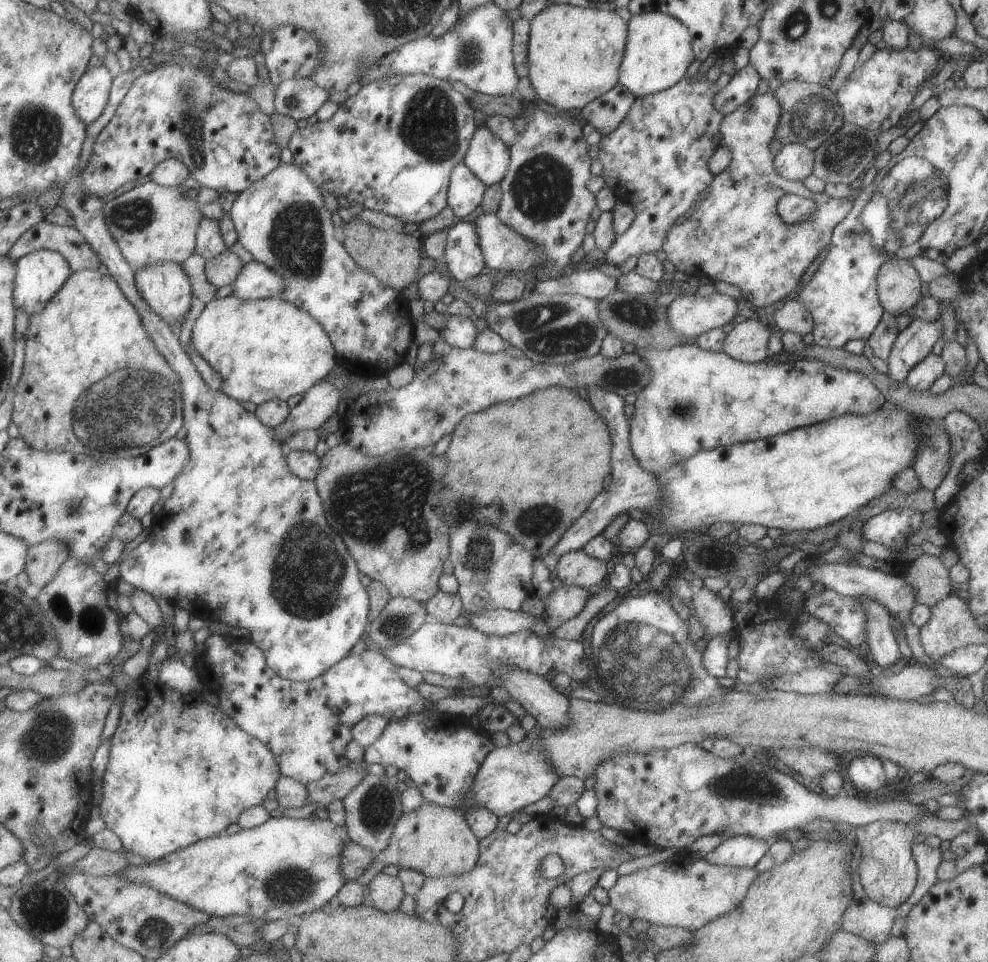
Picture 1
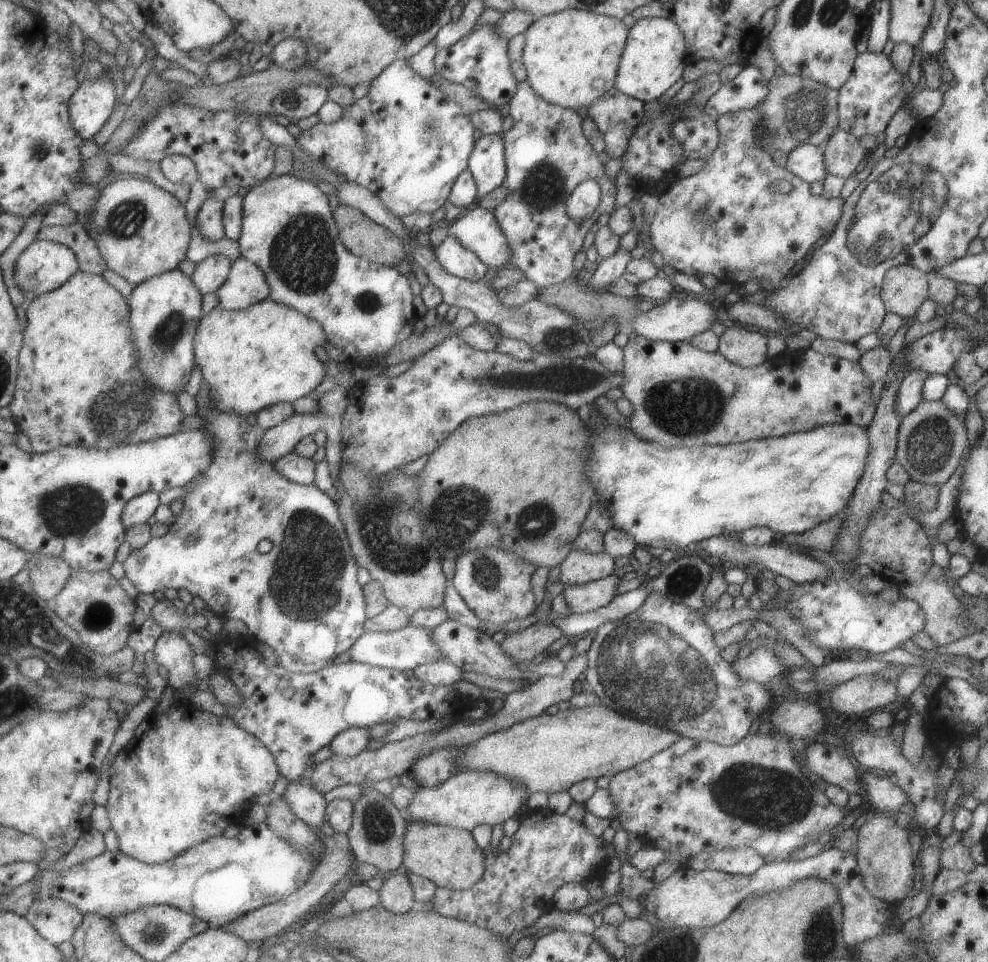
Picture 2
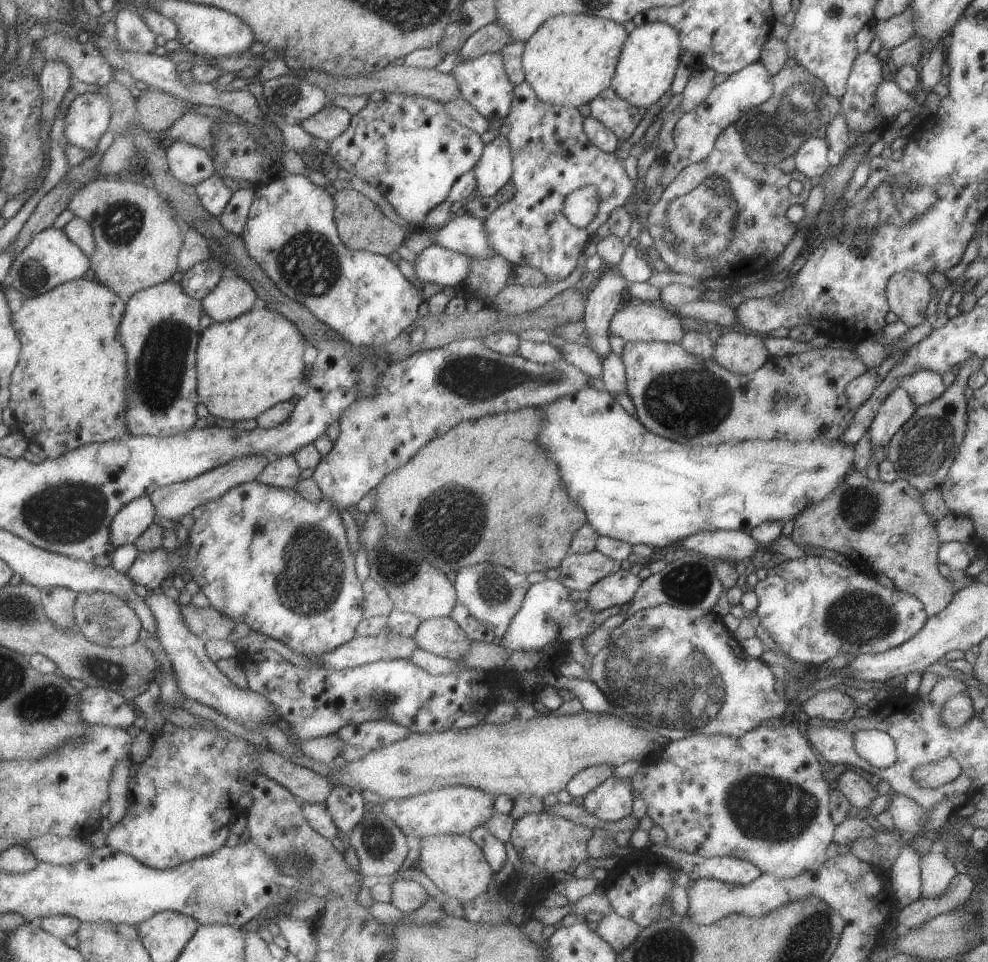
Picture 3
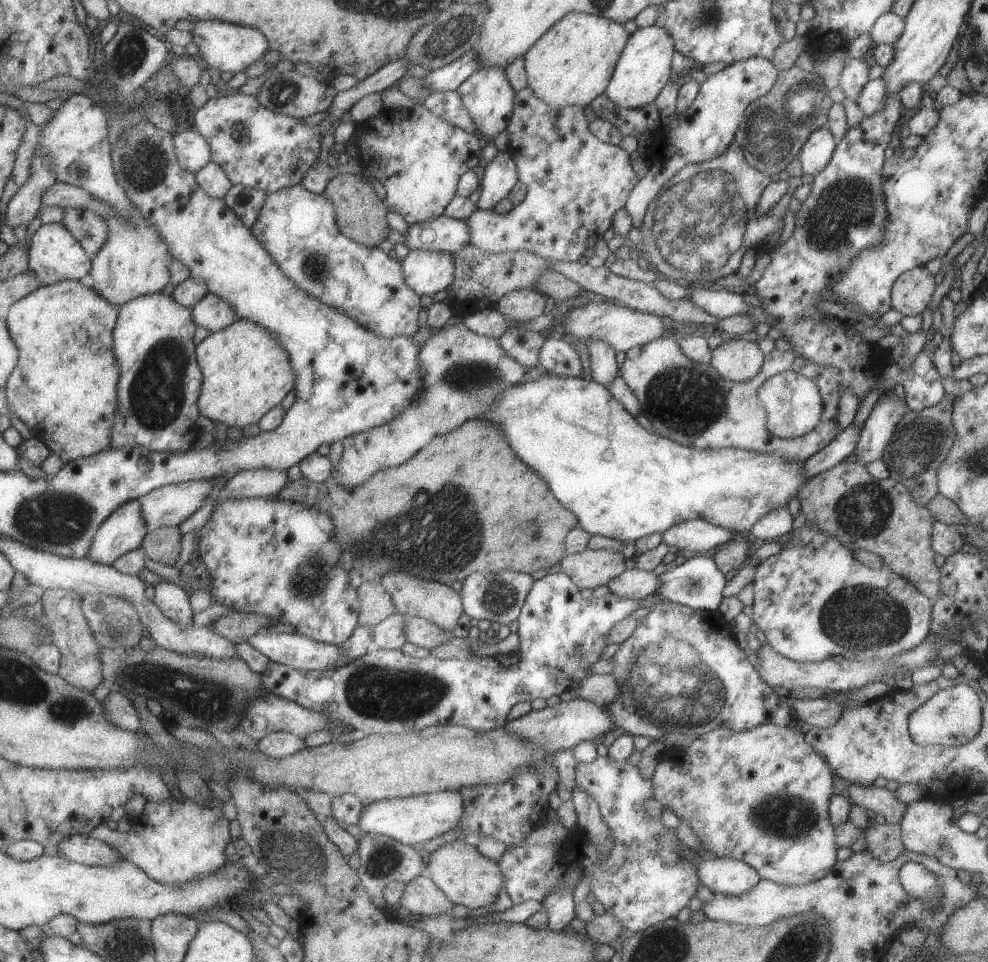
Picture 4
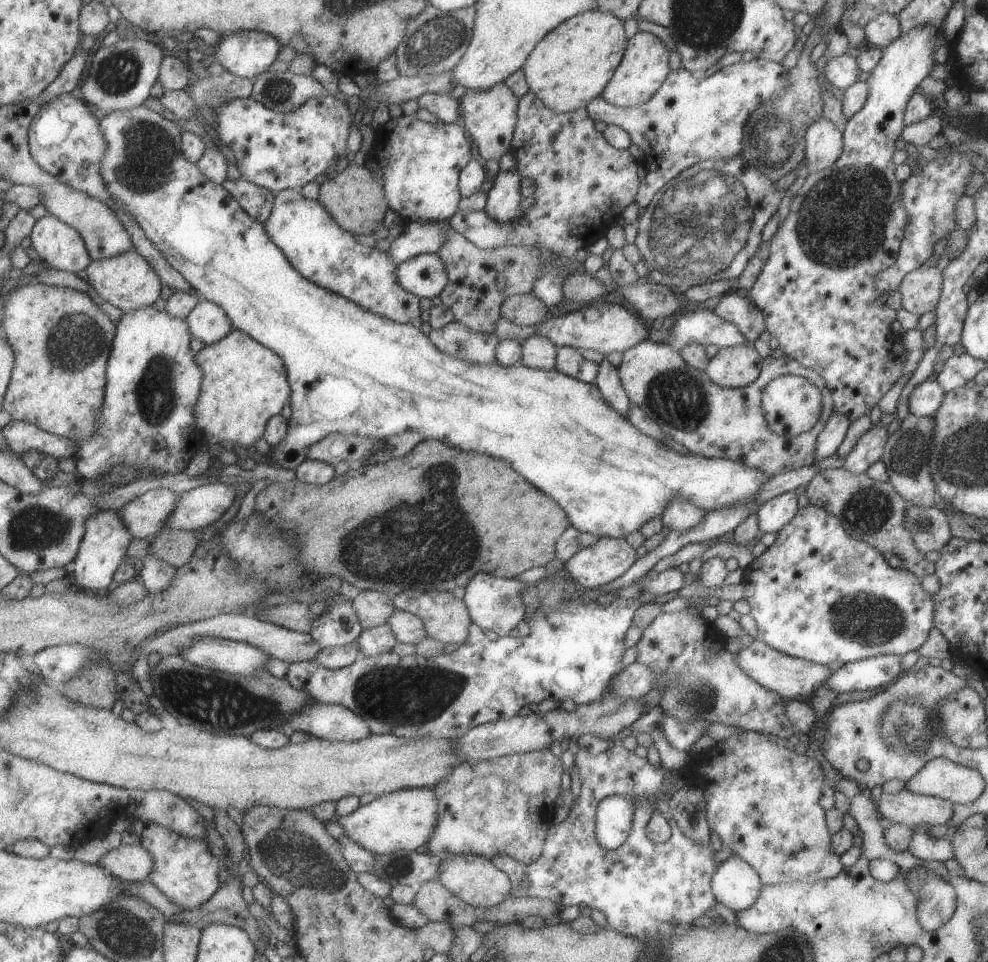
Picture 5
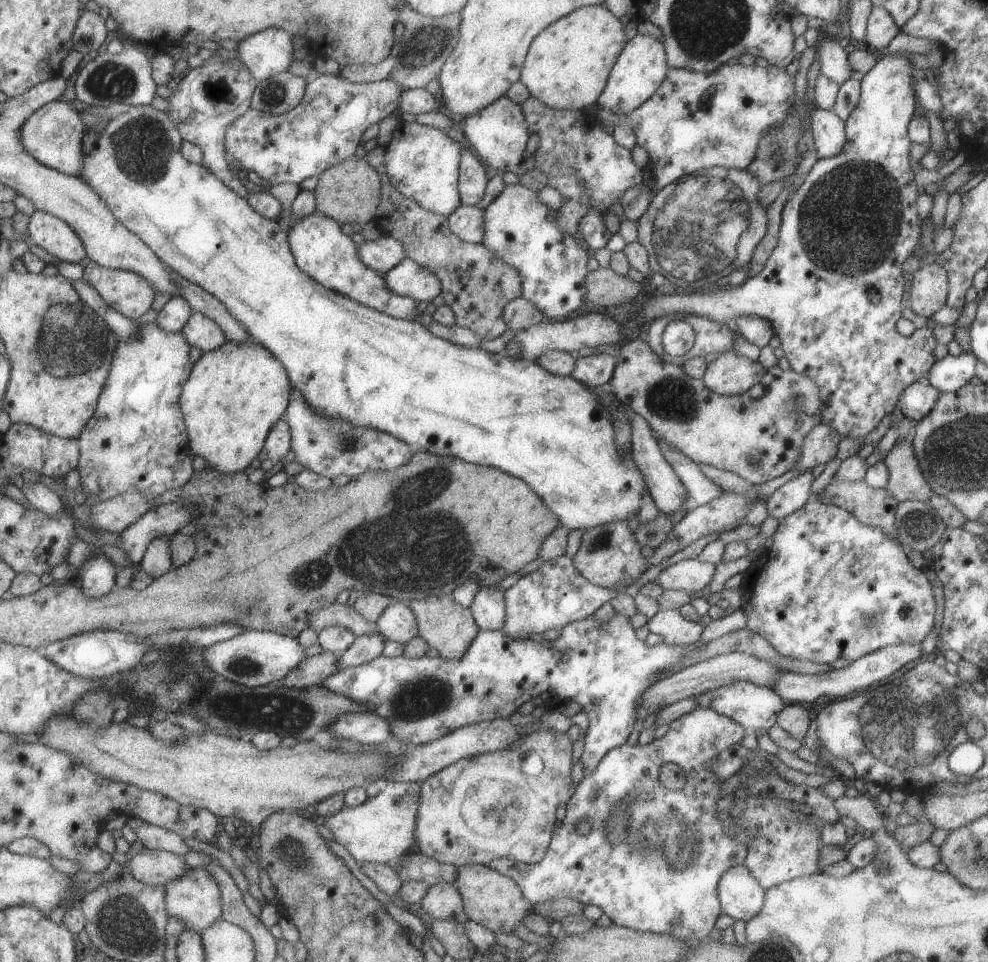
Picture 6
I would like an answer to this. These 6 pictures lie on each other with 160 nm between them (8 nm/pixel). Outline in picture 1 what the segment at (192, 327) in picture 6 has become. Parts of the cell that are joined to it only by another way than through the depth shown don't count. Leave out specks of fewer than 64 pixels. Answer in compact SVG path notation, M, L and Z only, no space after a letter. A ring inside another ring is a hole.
M245 263L234 283L233 295L241 300L280 299L285 292L285 278L264 263Z

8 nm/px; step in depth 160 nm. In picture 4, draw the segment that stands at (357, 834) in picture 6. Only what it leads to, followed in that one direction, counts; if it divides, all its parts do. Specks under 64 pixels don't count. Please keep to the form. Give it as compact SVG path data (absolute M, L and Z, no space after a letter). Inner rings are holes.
M459 791L370 801L362 808L358 826L362 833L385 835L403 844L419 848L426 840L441 836L443 832L457 827L463 812L462 806L463 799Z

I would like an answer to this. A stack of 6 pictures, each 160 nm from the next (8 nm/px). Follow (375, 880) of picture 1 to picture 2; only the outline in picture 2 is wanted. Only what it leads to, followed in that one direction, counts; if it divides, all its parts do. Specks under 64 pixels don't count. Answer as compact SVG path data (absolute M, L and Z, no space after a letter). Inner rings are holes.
M401 871L387 873L384 875L384 879L382 885L376 887L379 894L379 906L397 915L409 912L414 897L405 873Z

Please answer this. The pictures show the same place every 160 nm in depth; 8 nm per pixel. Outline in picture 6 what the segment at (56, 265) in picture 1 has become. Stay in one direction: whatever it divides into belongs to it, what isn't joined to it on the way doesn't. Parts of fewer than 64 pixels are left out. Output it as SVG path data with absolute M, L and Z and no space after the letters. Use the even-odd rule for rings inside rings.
M38 210L29 228L31 242L59 260L81 264L89 256L78 231L54 214Z

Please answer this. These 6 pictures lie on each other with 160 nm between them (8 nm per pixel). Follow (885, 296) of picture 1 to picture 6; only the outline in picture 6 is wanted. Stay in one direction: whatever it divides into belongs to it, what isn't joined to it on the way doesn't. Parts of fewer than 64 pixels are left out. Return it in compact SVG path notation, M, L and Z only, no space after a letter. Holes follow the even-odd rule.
M937 263L924 264L912 272L908 307L919 316L929 318L946 301L948 278Z

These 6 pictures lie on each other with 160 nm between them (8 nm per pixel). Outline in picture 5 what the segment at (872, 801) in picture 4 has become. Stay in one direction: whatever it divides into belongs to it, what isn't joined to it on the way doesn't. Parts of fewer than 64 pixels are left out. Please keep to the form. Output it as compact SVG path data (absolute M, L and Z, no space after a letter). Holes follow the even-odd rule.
M906 788L897 793L881 793L876 811L882 818L911 829L918 825L939 825L953 814L953 803L939 797L916 795Z

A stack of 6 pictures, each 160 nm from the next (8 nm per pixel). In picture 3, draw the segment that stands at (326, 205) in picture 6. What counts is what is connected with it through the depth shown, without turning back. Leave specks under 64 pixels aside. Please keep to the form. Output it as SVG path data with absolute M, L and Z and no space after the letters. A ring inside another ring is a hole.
M343 189L335 195L336 223L343 239L348 247L354 251L367 251L376 255L387 255L395 252L405 241L407 236L403 228L387 219L381 210L354 189Z

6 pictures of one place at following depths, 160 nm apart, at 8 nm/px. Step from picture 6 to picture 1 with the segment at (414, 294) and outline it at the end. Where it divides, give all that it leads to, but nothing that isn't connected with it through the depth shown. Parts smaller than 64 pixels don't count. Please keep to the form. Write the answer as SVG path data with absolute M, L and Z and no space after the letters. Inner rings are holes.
M463 220L447 229L444 252L446 270L458 283L479 275L484 268L473 222Z

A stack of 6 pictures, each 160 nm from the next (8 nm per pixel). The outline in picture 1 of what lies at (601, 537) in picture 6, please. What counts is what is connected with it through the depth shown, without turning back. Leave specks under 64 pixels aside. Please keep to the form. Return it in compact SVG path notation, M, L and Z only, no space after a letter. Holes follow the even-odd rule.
M585 552L561 554L557 560L557 577L567 586L587 588L596 585L608 574L610 562L590 558Z

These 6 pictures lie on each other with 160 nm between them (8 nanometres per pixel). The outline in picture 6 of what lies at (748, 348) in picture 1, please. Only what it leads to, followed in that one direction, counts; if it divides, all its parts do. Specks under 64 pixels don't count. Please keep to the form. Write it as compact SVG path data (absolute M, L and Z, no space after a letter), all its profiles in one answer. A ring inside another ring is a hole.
M731 350L717 355L715 360L706 364L701 379L713 393L738 395L759 382L763 369L764 366L758 360L739 356Z

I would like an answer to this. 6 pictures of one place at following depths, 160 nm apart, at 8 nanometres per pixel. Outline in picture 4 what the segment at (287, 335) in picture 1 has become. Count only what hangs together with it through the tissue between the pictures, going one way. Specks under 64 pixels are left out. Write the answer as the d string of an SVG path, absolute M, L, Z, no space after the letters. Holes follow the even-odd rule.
M238 318L233 324L231 324L231 326L208 334L198 345L196 353L198 354L198 361L202 366L204 374L202 393L198 402L200 410L203 416L211 419L212 421L221 422L227 426L233 426L233 428L240 428L242 430L245 426L249 426L249 424L258 424L258 422L261 421L271 409L280 405L281 402L285 400L285 396L287 396L287 394L297 386L298 374L296 373L292 358L287 352L287 349L282 345L282 342L267 327L249 319Z

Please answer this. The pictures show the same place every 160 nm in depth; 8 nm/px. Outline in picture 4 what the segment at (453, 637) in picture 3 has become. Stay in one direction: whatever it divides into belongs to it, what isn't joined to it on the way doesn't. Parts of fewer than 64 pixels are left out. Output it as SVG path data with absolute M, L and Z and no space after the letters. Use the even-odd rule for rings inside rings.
M404 616L403 630L407 643L423 647L428 651L453 637L451 632L421 617Z

